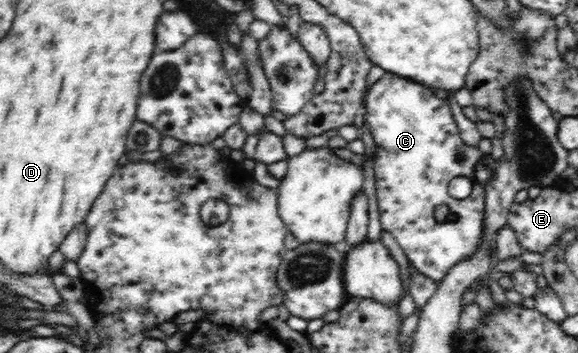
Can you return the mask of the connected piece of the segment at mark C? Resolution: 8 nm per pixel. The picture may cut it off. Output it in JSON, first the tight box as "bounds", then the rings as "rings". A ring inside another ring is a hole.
{"bounds":[364,73,485,284],"rings":[[[384,73],[368,90],[365,96],[364,116],[376,148],[372,157],[381,228],[394,236],[415,270],[429,276],[438,284],[448,269],[466,257],[471,257],[481,243],[485,187],[476,185],[466,200],[452,198],[447,188],[450,180],[457,176],[465,176],[476,183],[474,168],[484,154],[478,147],[464,143],[446,99],[434,95],[432,88],[406,77],[398,77],[394,73]],[[440,205],[446,205],[452,210],[452,220],[448,224],[440,224],[434,218],[435,208]]]}

